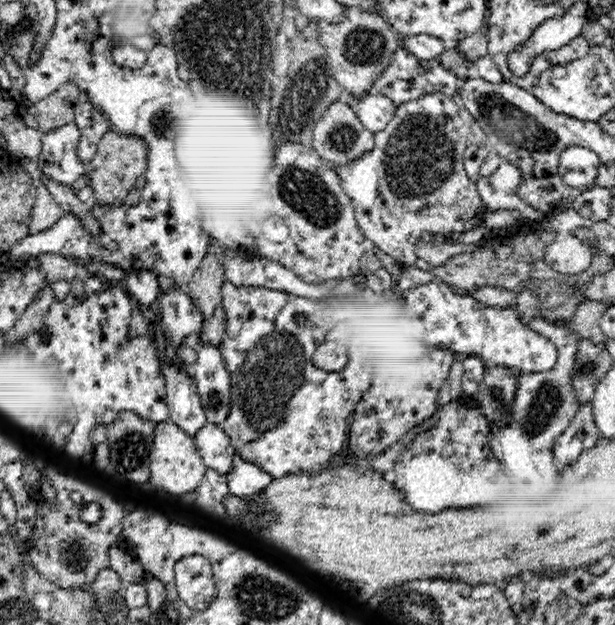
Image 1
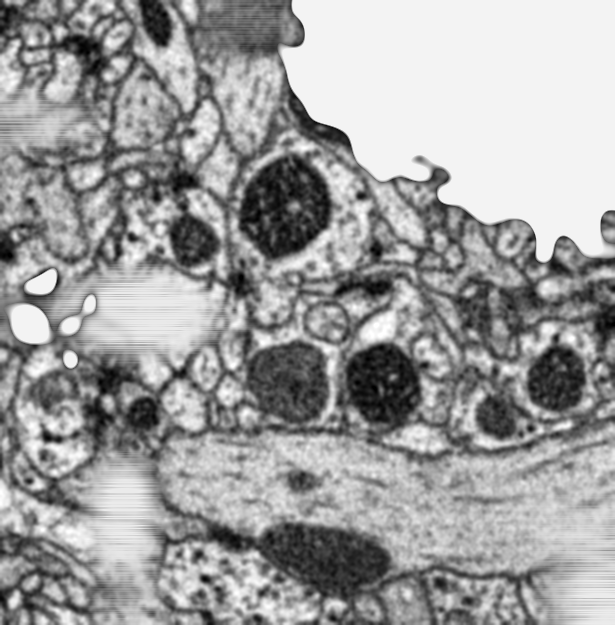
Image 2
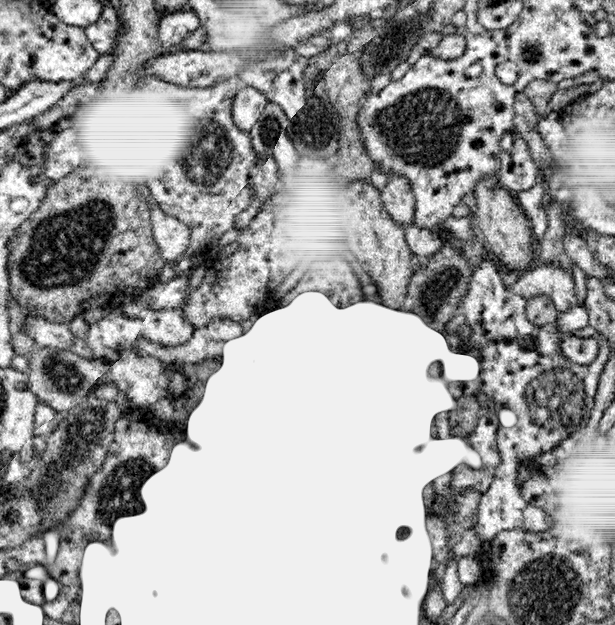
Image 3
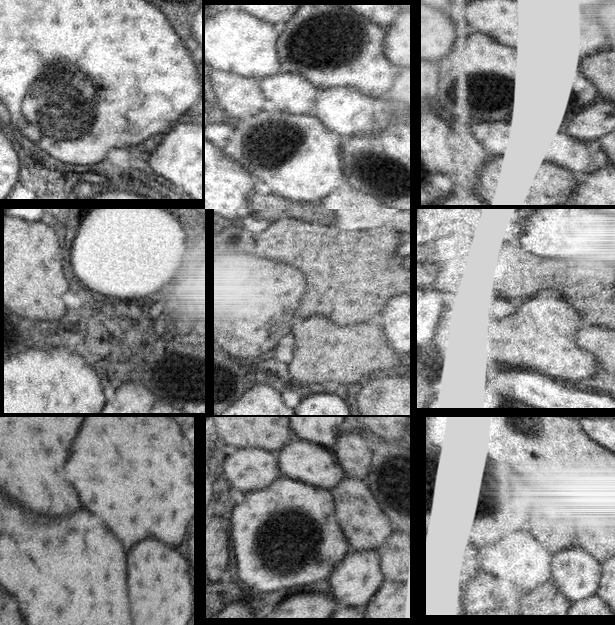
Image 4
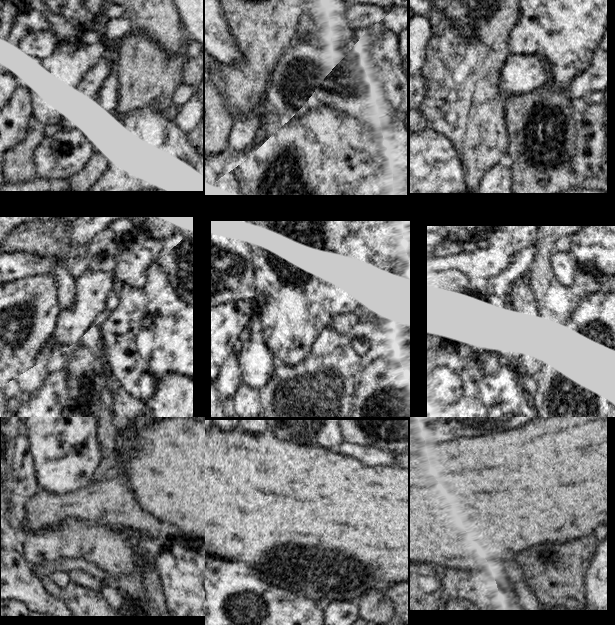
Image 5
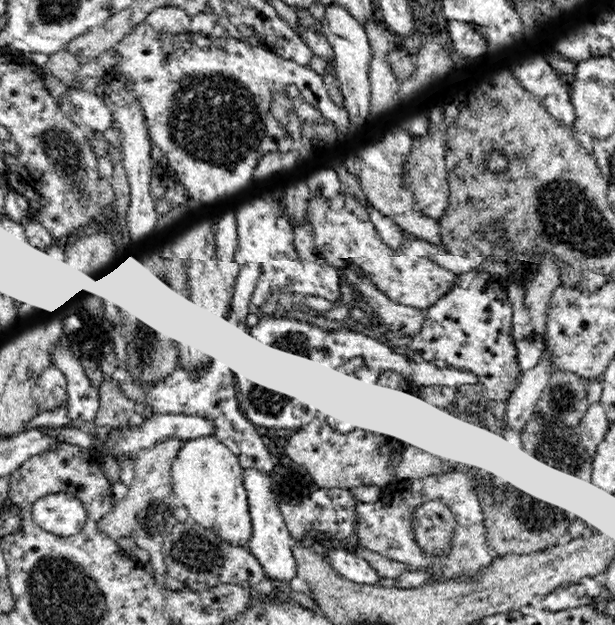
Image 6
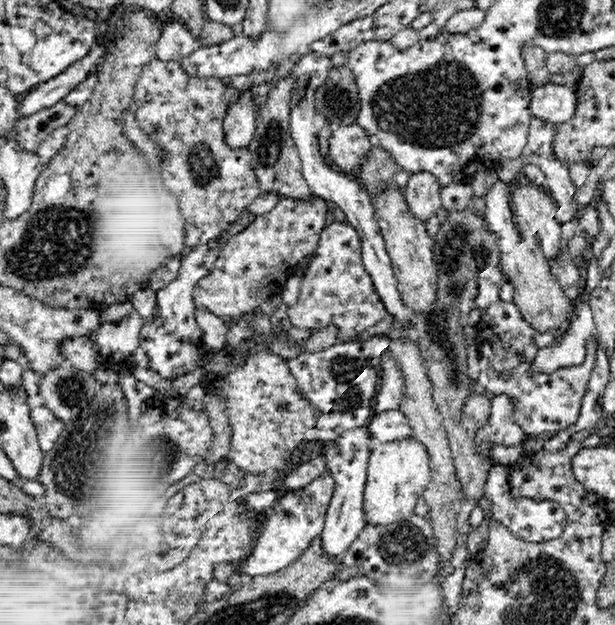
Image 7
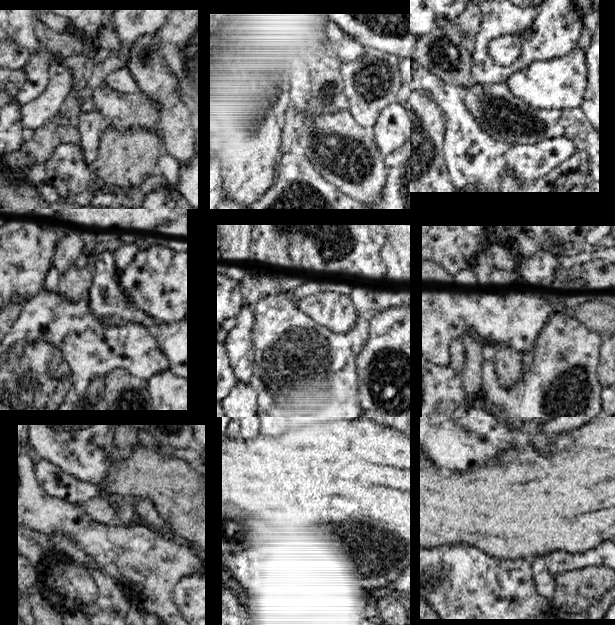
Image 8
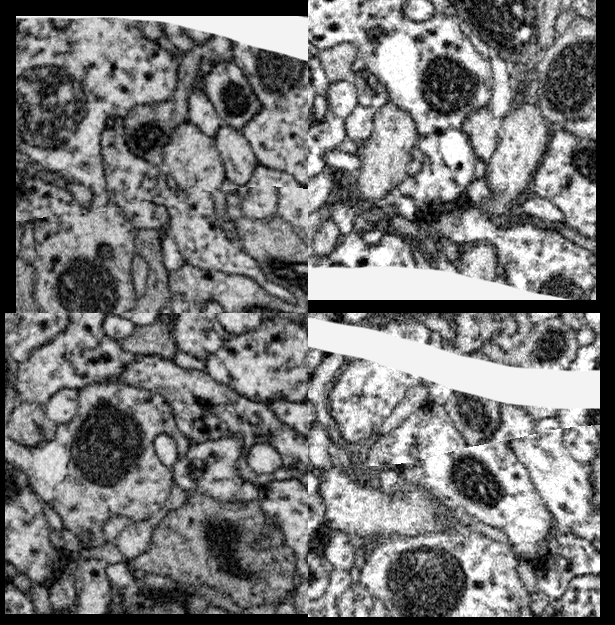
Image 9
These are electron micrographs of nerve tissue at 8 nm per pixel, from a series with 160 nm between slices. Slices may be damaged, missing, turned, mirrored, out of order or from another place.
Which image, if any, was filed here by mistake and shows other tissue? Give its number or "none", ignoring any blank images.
4

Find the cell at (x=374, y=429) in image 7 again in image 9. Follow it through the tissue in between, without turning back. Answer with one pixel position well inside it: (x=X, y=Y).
(x=203, y=114)

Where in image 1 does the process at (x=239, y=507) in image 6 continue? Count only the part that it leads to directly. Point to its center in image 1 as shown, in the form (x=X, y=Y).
(x=175, y=464)

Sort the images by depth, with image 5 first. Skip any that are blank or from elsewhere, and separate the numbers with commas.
5, 2, 8, 1, 9, 3, 7, 6

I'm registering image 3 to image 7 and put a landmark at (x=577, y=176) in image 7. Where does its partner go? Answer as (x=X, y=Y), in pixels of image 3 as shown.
(x=555, y=200)

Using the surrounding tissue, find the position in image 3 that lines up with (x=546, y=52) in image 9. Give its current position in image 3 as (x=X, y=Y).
(x=332, y=91)

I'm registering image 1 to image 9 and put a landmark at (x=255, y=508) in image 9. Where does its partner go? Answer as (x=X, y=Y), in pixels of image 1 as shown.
(x=570, y=222)

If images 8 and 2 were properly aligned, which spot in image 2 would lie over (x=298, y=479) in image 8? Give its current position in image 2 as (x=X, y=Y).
(x=281, y=491)

